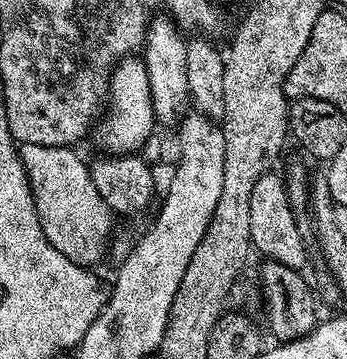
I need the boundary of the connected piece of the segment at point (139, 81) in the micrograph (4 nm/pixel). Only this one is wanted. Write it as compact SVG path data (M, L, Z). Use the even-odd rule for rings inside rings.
M129 56L120 62L115 70L112 72L112 79L108 81L108 96L106 99L106 113L99 119L98 122L98 134L100 130L100 146L101 151L107 152L109 155L122 155L122 154L132 154L133 152L140 152L144 149L144 142L149 138L149 136L154 133L157 129L158 123L156 120L156 113L152 107L152 89L150 88L150 76L146 72L143 61L139 57Z

